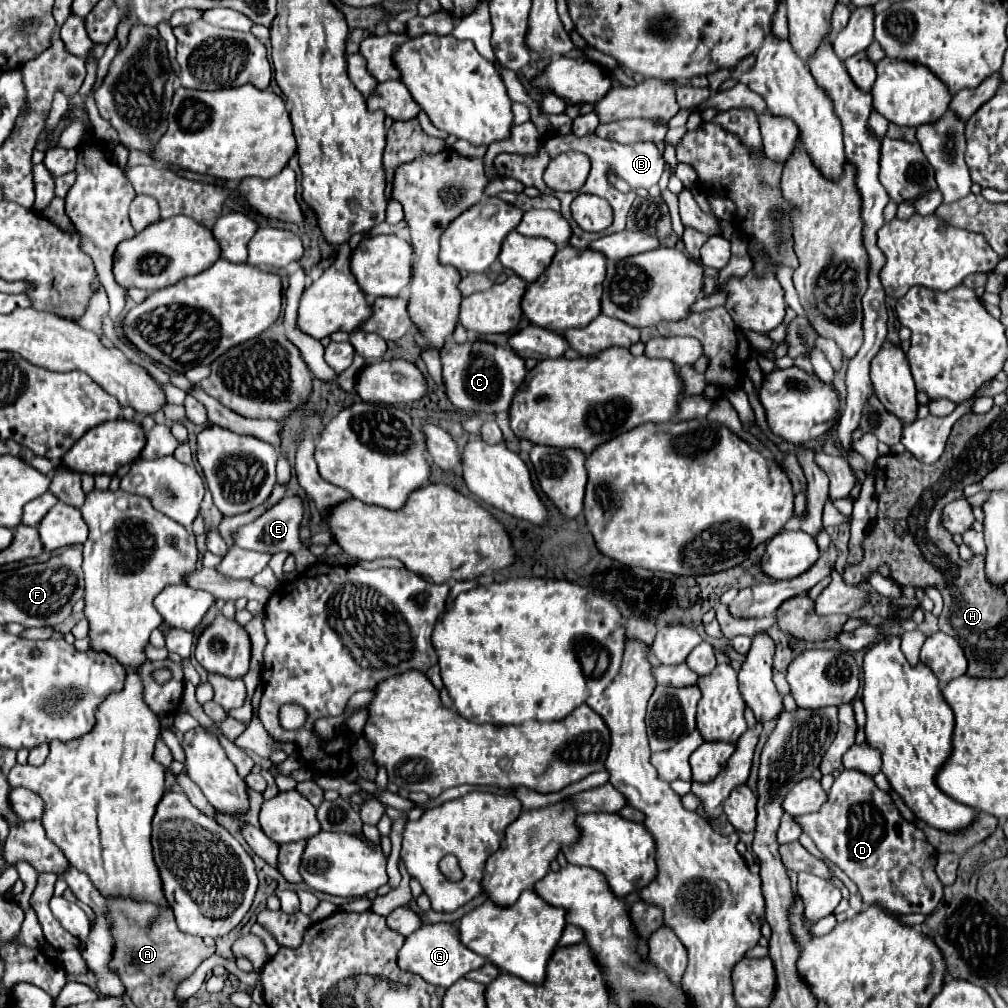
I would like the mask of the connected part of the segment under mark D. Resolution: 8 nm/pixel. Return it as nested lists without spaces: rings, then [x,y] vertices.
[[[842,770],[828,792],[826,804],[818,812],[798,816],[796,822],[802,826],[802,832],[806,832],[814,840],[818,850],[850,880],[856,882],[864,906],[878,902],[890,914],[930,914],[942,900],[942,884],[938,882],[938,876],[934,872],[936,850],[926,842],[922,830],[900,816],[900,812],[892,804],[890,794],[880,790],[868,774],[862,774],[858,770]]]

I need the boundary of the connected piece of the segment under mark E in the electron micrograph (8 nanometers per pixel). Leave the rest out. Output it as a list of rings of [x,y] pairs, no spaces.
[[[286,494],[284,498],[280,498],[274,506],[270,506],[262,516],[258,516],[254,522],[240,526],[240,530],[236,532],[236,546],[246,548],[246,550],[258,550],[258,552],[268,552],[268,554],[276,554],[276,552],[288,552],[296,558],[296,566],[298,572],[310,568],[318,558],[302,544],[300,540],[300,522],[304,518],[304,500],[298,494]]]

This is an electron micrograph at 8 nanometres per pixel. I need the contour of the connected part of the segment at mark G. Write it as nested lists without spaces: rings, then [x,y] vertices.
[[[424,924],[420,930],[410,934],[404,946],[398,952],[398,966],[406,972],[422,976],[426,982],[434,986],[448,988],[462,976],[472,970],[478,970],[486,960],[474,952],[470,952],[458,938],[454,924]]]

